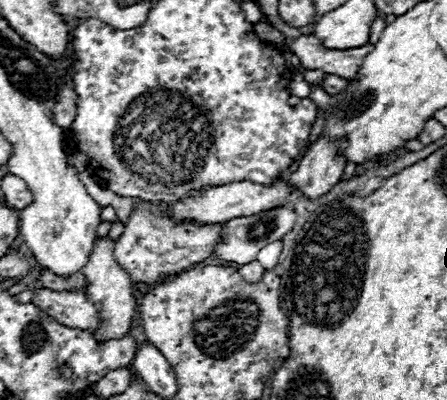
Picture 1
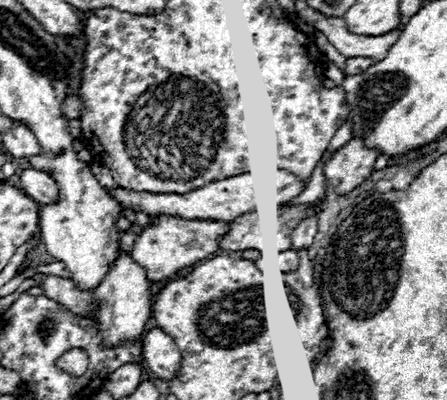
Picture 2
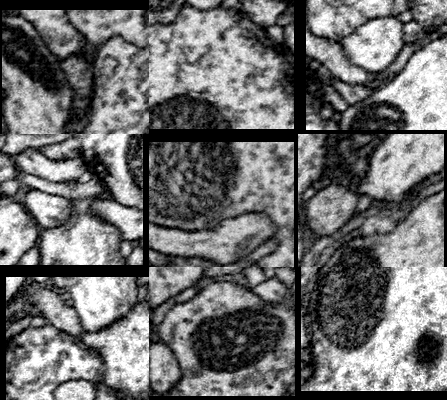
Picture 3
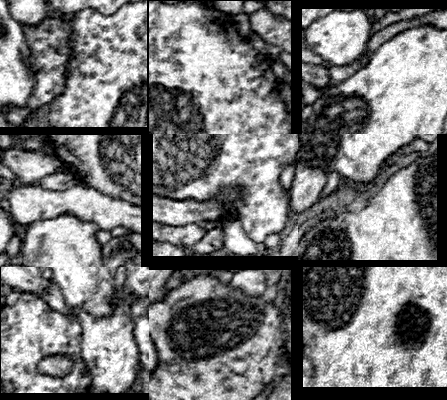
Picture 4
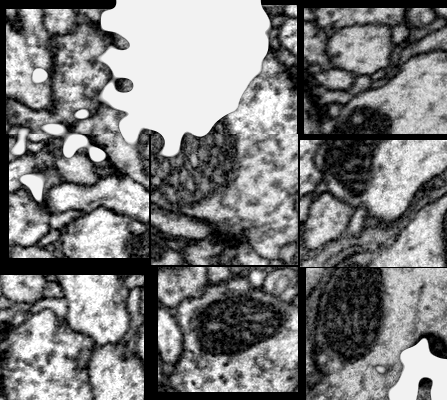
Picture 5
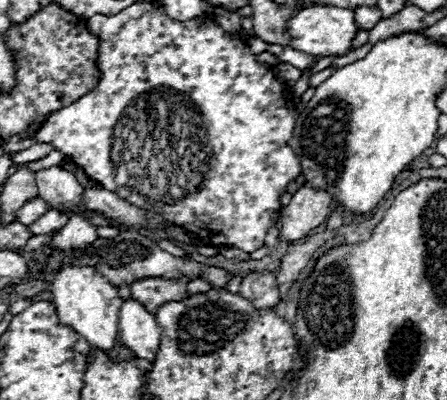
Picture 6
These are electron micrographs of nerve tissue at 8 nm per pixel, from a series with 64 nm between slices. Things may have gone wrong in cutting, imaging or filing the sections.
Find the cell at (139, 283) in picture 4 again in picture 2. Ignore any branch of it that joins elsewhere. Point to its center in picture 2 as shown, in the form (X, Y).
(171, 244)

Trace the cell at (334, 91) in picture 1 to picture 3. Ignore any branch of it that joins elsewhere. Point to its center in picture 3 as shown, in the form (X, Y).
(352, 94)

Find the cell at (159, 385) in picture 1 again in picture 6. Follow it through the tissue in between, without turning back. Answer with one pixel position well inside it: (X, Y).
(139, 330)

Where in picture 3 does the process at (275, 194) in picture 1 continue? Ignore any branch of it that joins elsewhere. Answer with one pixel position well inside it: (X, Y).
(239, 237)

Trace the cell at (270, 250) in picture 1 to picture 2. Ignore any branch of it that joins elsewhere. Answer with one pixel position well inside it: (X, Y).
(303, 238)

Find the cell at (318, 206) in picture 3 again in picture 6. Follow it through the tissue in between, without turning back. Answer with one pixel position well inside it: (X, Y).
(309, 209)

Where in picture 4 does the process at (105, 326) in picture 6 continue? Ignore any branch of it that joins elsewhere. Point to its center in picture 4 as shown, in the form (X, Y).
(65, 252)

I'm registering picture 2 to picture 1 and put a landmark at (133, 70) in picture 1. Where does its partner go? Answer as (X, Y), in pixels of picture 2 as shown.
(151, 60)

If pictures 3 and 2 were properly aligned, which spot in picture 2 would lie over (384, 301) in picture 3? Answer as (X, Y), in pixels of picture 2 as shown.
(400, 273)

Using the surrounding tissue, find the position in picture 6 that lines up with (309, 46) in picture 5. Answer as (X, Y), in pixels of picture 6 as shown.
(278, 29)

